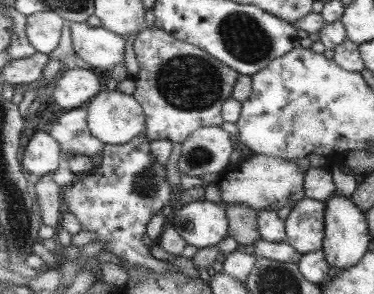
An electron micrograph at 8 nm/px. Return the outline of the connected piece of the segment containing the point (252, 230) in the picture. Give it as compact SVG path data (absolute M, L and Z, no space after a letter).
M240 203L227 204L228 236L234 237L240 249L248 250L259 238L258 213Z

